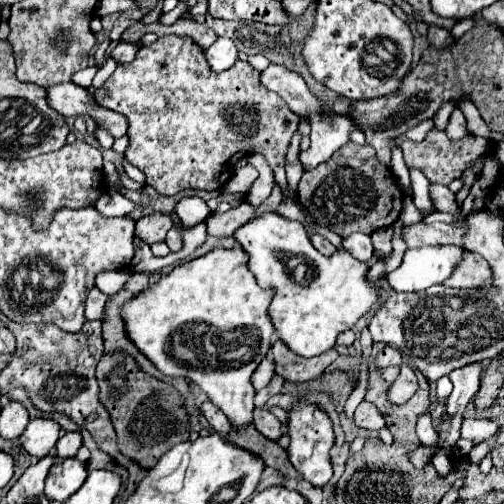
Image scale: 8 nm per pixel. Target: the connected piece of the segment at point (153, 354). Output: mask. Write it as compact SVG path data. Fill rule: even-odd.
M212 250L192 262L186 262L186 264L180 264L176 266L170 274L164 274L156 284L148 286L146 290L142 290L138 296L134 296L132 300L128 300L124 306L122 306L122 320L124 320L124 330L126 330L126 336L130 338L130 342L166 376L170 378L188 378L192 380L194 384L198 384L210 398L212 404L216 404L224 414L228 414L228 420L232 424L232 428L236 430L242 430L242 428L248 428L252 424L252 412L254 412L254 388L252 388L252 382L250 382L250 376L252 376L252 370L256 370L256 366L260 364L260 360L266 356L268 352L268 346L270 346L270 336L272 336L272 322L268 322L268 302L272 300L272 294L268 294L268 290L260 290L260 286L256 284L256 278L252 278L252 272L248 270L248 254L244 254L242 250Z

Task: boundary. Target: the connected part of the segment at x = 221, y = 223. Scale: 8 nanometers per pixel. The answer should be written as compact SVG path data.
M242 202L238 208L230 208L228 212L212 212L204 224L206 224L206 234L214 238L226 238L232 236L240 226L248 224L250 220L256 218L254 210L246 210L246 202Z

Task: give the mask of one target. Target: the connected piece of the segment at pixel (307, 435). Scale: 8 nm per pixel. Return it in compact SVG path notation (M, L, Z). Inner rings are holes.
M298 402L294 408L288 412L290 420L286 426L286 434L290 436L290 446L288 446L288 456L292 466L302 474L302 478L314 486L326 486L328 480L332 478L332 464L330 464L330 448L334 446L334 432L332 432L332 422L330 418L320 412L320 408L312 404Z

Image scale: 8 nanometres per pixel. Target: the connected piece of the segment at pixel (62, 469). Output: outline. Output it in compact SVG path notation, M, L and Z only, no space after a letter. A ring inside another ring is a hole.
M66 458L66 460L58 460L52 468L50 474L46 478L46 486L44 486L44 494L50 502L58 500L64 502L66 498L70 498L80 484L84 484L86 478L86 464L78 462L76 458Z

